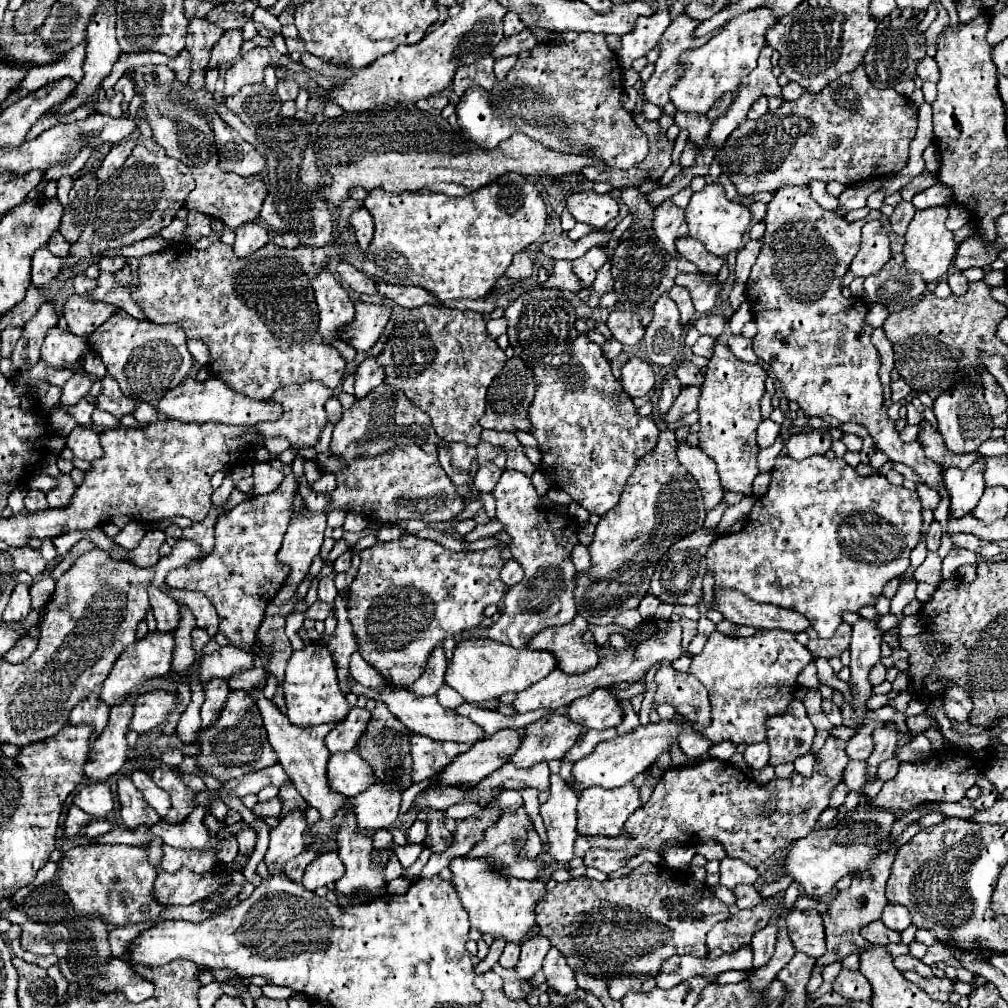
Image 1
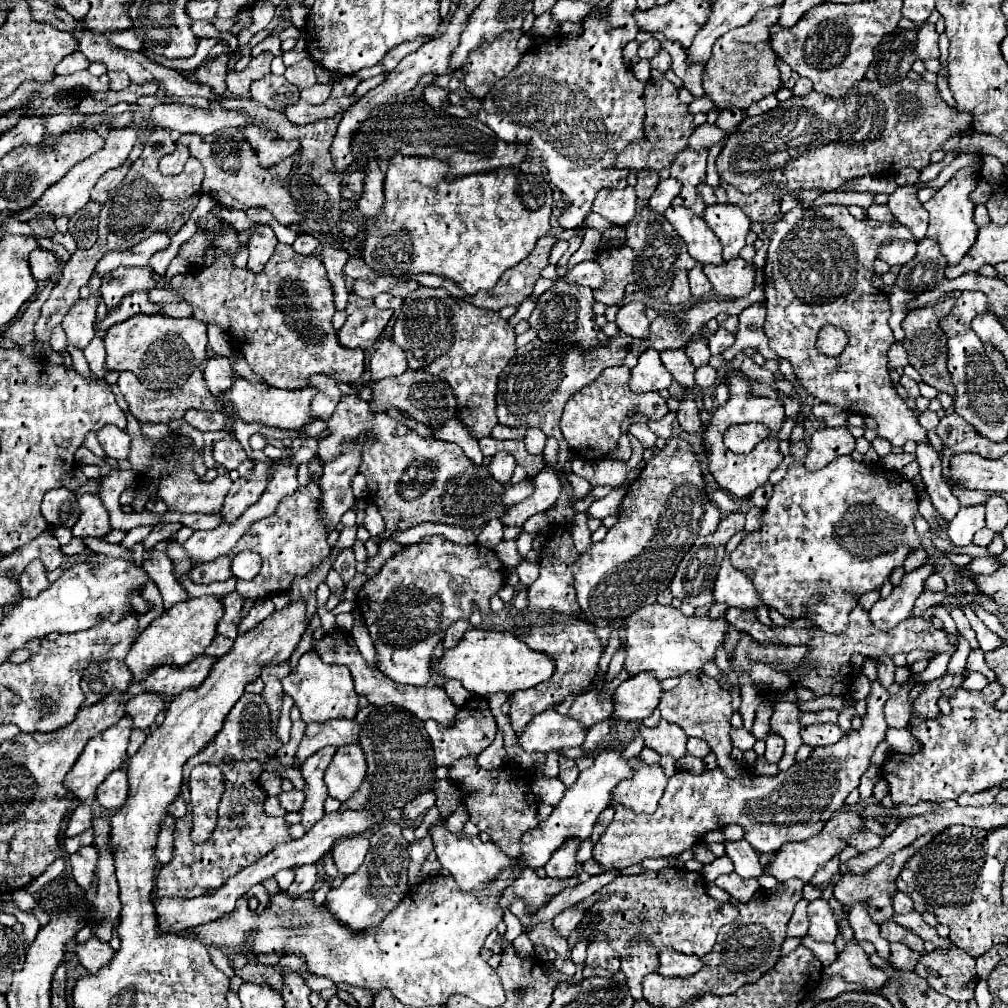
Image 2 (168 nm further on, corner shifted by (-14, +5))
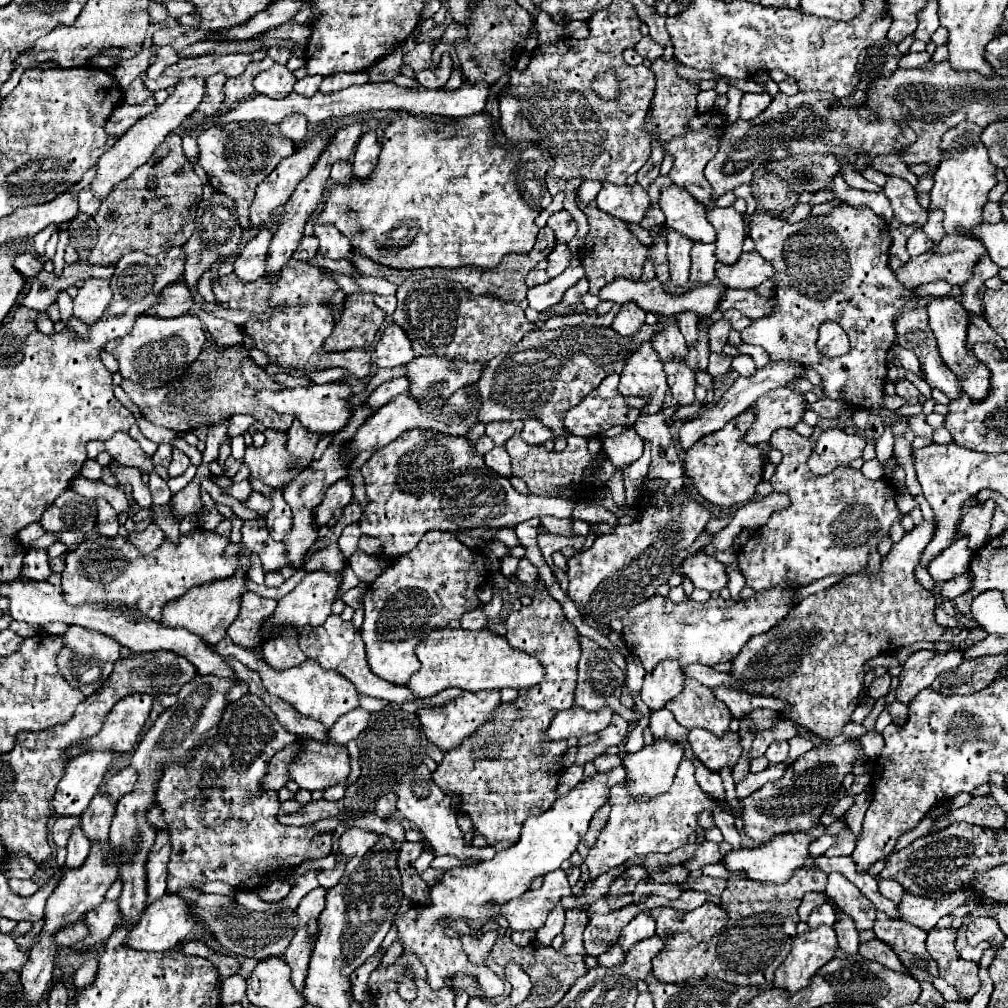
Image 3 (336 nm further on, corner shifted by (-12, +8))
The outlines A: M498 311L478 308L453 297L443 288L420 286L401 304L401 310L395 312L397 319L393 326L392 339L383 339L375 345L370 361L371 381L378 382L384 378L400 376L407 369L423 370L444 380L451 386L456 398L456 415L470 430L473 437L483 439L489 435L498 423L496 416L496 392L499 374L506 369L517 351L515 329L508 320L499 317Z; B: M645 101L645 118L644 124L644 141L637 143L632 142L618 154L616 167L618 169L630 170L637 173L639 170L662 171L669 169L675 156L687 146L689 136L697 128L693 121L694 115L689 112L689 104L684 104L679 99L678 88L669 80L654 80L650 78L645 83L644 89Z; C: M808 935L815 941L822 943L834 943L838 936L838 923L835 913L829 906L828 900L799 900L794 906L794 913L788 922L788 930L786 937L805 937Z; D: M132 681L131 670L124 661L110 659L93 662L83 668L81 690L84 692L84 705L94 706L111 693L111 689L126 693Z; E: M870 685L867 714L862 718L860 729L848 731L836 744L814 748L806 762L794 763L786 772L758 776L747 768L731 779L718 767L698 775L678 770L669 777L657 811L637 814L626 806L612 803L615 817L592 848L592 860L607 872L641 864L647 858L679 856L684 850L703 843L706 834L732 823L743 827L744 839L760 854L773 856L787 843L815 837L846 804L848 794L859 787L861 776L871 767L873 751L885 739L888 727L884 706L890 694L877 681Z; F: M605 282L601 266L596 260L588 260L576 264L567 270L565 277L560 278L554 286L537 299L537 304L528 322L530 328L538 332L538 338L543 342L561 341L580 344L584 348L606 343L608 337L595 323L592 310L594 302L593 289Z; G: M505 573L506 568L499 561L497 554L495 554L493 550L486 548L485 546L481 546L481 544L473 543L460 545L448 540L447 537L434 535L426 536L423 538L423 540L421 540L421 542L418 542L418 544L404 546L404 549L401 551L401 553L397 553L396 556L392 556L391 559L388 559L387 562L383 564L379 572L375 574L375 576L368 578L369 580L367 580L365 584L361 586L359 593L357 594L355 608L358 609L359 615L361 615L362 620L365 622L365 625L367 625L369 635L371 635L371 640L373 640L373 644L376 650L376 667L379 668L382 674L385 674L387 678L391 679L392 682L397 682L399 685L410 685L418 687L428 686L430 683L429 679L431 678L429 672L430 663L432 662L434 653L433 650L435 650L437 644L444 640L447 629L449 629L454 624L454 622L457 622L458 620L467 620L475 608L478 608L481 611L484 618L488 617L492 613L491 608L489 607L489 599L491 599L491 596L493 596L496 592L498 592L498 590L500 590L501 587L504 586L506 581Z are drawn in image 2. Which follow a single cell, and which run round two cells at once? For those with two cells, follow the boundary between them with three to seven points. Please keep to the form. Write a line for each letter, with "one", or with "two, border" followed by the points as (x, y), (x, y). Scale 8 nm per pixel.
A: two, border (392, 339), (404, 352), (409, 368)
B: one
C: two, border (810, 903), (806, 907), (809, 922), (808, 934)
D: one
E: one
F: two, border (565, 277), (564, 279), (569, 284), (585, 285), (592, 289)
G: one

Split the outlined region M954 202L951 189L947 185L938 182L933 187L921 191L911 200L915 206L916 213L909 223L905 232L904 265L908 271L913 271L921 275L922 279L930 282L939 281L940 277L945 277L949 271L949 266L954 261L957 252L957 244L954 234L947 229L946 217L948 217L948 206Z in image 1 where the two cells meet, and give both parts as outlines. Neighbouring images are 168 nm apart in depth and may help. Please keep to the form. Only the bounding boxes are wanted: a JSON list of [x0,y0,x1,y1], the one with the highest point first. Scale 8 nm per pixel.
[[911,182,953,210],[902,206,958,284]]

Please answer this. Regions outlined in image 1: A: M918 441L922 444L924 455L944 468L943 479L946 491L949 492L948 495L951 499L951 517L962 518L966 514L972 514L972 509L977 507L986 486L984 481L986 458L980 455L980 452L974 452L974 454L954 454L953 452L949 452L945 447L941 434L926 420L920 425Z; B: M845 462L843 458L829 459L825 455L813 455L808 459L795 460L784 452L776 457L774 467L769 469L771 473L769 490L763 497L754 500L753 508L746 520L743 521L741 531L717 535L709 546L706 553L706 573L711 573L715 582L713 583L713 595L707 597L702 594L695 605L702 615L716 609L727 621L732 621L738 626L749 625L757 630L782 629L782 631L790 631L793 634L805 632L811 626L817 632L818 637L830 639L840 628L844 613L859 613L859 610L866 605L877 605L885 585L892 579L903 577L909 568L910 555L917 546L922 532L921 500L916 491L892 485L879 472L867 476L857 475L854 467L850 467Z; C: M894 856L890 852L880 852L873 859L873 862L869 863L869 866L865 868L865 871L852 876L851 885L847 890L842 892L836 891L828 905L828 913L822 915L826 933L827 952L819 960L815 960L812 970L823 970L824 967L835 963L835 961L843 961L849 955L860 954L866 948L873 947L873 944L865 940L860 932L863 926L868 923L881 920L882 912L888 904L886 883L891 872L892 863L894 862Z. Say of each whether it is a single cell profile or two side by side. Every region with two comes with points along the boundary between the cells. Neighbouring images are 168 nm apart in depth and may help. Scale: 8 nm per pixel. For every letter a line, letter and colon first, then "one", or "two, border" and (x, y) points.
A: two, border (974, 453), (975, 459), (964, 469), (951, 466), (944, 470)
B: two, border (716, 608), (717, 593), (729, 588), (756, 602), (793, 609), (802, 614), (810, 625)
C: one

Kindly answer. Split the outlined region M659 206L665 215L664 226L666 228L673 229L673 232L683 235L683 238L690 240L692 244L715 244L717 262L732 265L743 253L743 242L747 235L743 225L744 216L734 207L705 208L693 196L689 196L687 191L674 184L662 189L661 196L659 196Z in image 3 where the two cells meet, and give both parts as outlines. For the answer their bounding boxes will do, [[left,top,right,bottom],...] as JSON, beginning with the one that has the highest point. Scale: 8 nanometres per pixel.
[[659,185,716,244],[706,207,747,265]]

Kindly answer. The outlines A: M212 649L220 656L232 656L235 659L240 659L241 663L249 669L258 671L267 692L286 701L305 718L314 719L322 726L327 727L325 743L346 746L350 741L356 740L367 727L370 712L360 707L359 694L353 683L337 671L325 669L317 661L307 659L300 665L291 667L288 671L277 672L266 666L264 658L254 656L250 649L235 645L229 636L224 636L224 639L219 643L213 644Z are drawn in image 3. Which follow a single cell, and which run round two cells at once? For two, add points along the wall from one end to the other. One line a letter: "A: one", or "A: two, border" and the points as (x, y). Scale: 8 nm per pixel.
A: two, border (359, 706), (345, 712), (328, 728)

